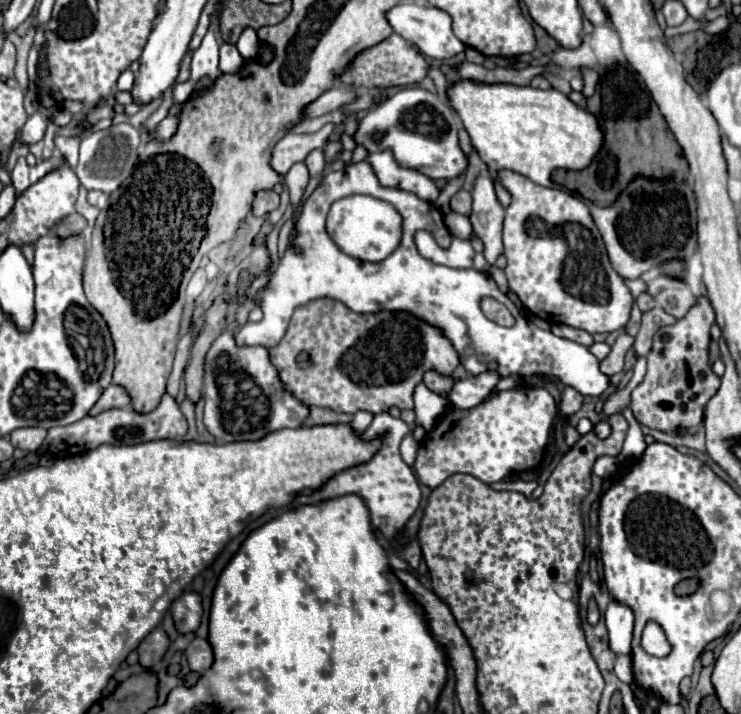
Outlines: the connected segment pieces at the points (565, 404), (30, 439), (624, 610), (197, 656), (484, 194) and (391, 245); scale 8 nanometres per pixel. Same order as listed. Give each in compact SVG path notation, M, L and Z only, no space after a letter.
M565 386L563 392L561 392L561 402L559 402L561 414L563 416L571 416L571 414L575 414L581 408L581 404L583 404L583 396L575 388Z
M17 428L11 432L11 444L25 452L37 452L47 436L45 428Z
M609 602L605 612L605 624L609 632L609 648L615 654L631 654L633 640L633 612L627 606Z
M195 638L189 644L189 648L185 650L185 654L187 654L191 670L195 670L195 672L205 672L213 664L213 648L203 638Z
M477 176L471 194L473 194L473 210L469 218L473 224L473 232L485 244L485 260L489 264L495 264L497 256L503 252L501 226L505 210L497 202L493 180L487 176Z
M361 194L347 196L331 206L327 216L327 232L345 254L359 260L379 262L387 258L401 240L401 216L391 204L383 200Z

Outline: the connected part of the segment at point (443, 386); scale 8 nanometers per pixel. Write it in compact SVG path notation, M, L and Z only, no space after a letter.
M427 372L423 376L423 382L425 382L425 386L429 390L433 390L437 394L447 394L451 390L451 386L453 386L453 380L451 378L443 378L437 372Z

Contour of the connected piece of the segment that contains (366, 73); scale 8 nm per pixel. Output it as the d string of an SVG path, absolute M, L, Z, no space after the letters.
M391 34L387 40L381 44L361 52L353 64L347 68L343 76L337 78L337 82L345 86L357 86L357 88L389 88L389 86L407 86L407 84L417 84L425 78L427 74L427 62L425 58L417 52L413 44L403 40L399 34Z

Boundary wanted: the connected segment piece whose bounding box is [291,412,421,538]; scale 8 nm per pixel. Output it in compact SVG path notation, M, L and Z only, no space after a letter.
M387 412L377 414L373 418L371 426L365 430L365 434L361 434L361 438L365 442L381 438L379 452L375 452L369 462L357 464L353 468L347 468L347 470L331 476L317 492L295 496L295 500L291 502L291 508L303 506L303 504L319 504L323 500L331 500L331 498L339 498L339 496L347 496L347 494L357 494L369 508L371 526L377 532L381 532L385 538L395 538L405 528L407 520L413 516L413 512L417 510L419 500L421 500L419 482L415 480L415 474L411 472L411 468L403 462L403 458L399 454L399 444L407 432L409 432L409 426L401 418L391 418Z

